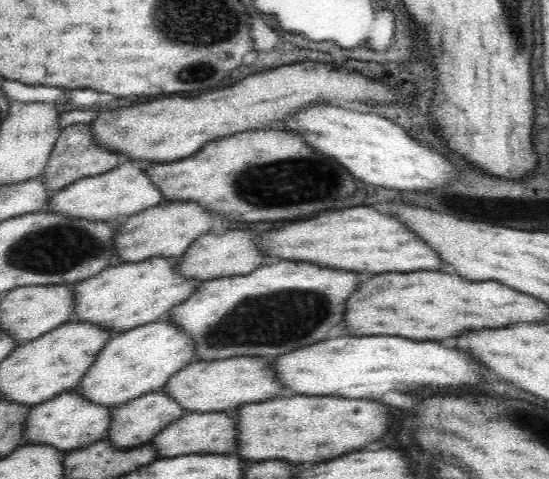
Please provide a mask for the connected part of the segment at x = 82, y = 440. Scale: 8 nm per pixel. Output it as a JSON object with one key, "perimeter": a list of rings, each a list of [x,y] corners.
{"perimeter":[[[64,391],[50,400],[32,406],[26,418],[22,440],[24,443],[54,445],[66,453],[83,449],[107,436],[110,424],[112,424],[112,410],[113,407],[94,403],[80,391]]]}

